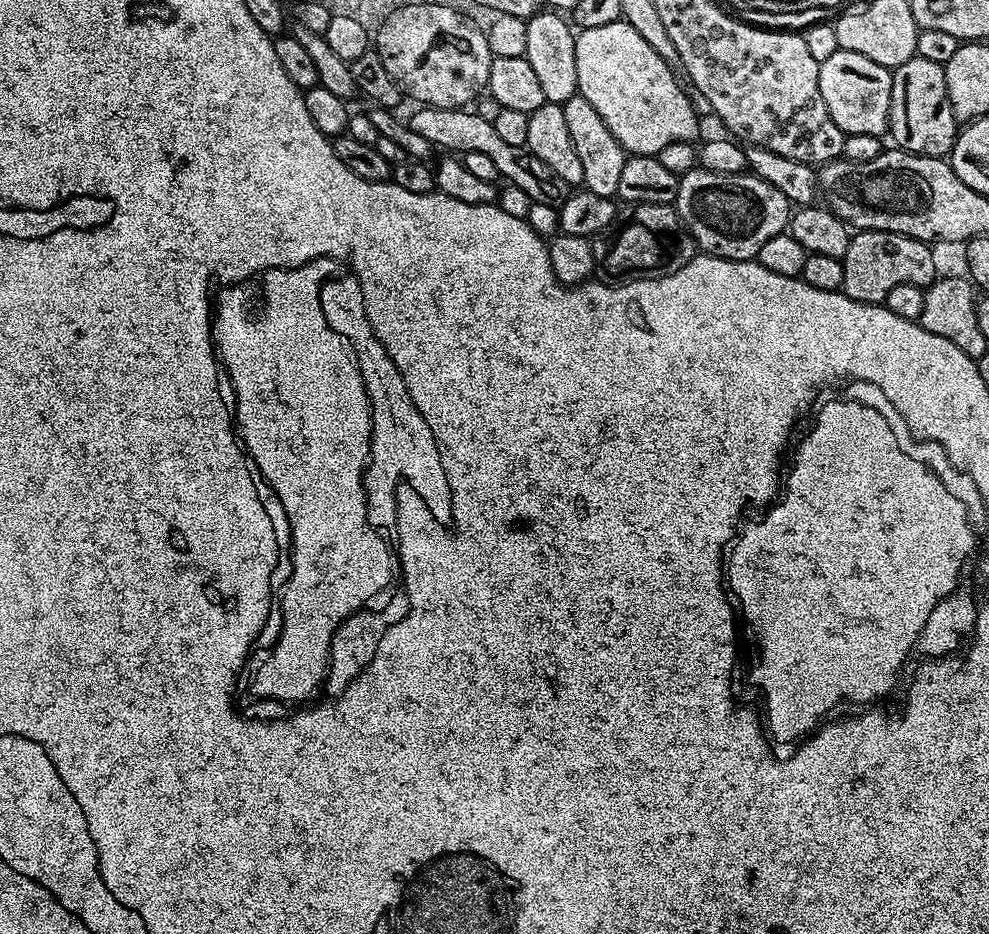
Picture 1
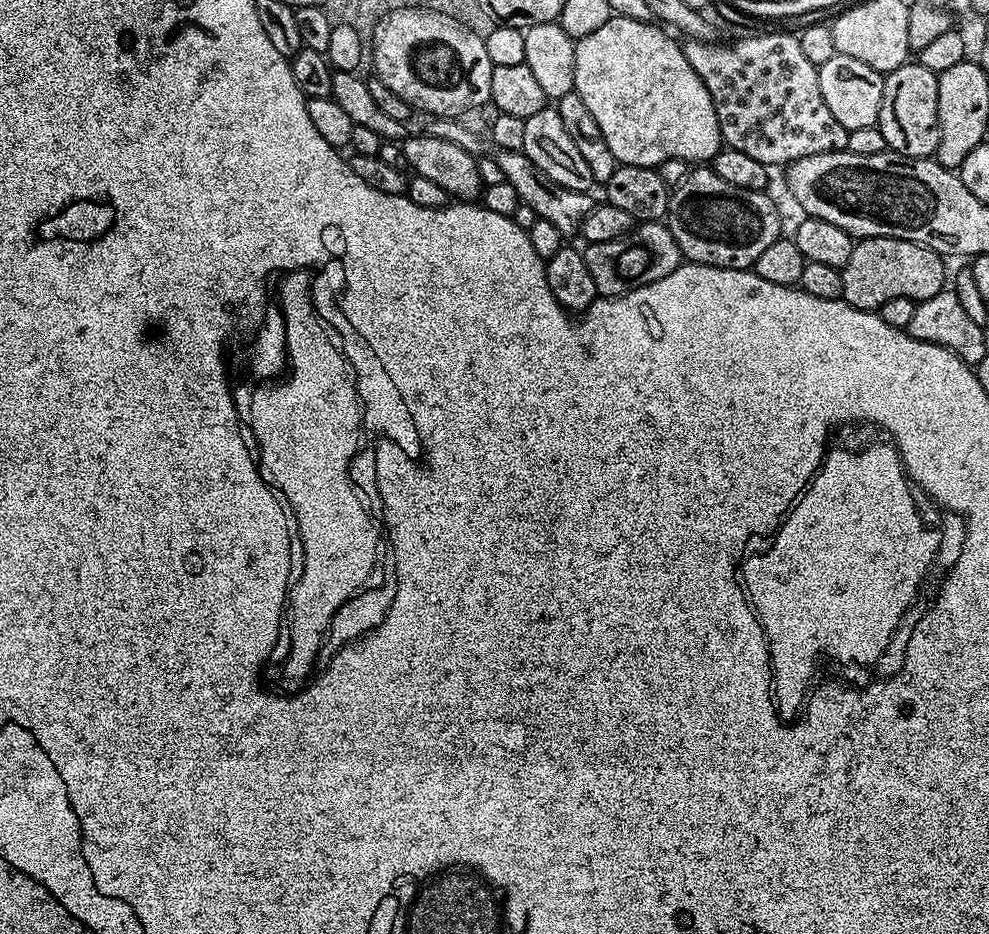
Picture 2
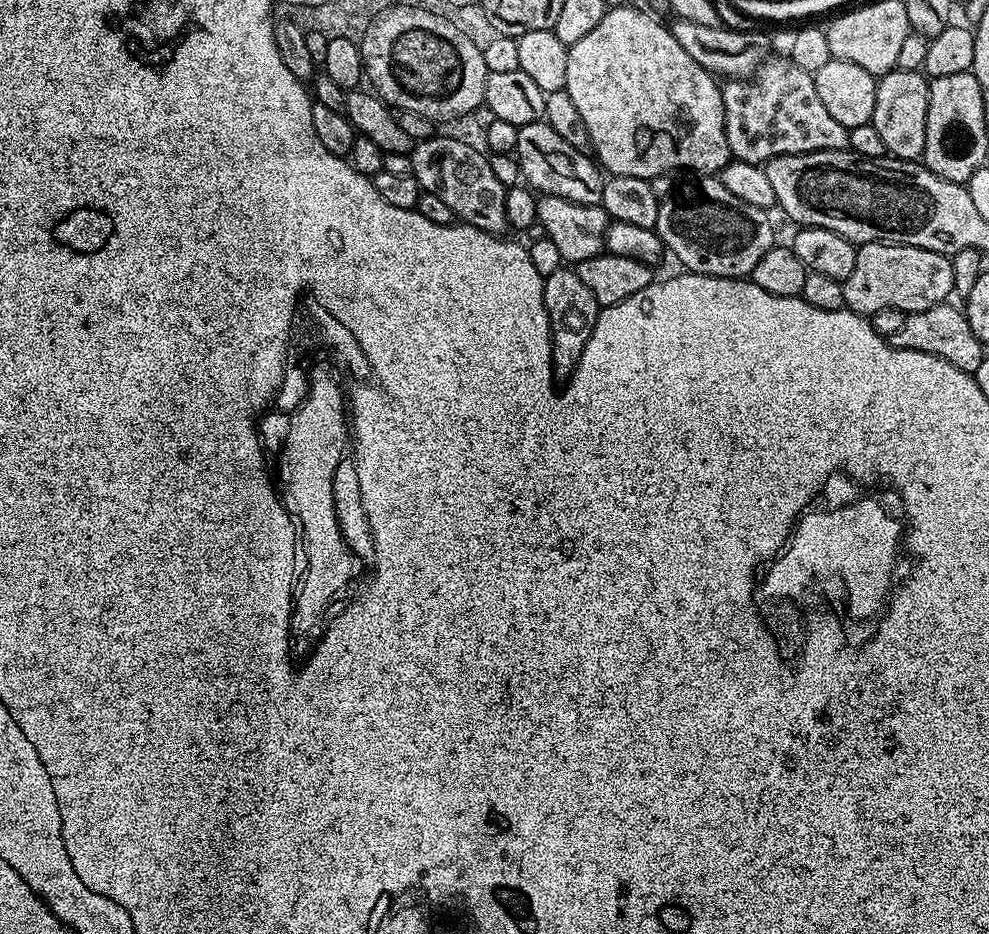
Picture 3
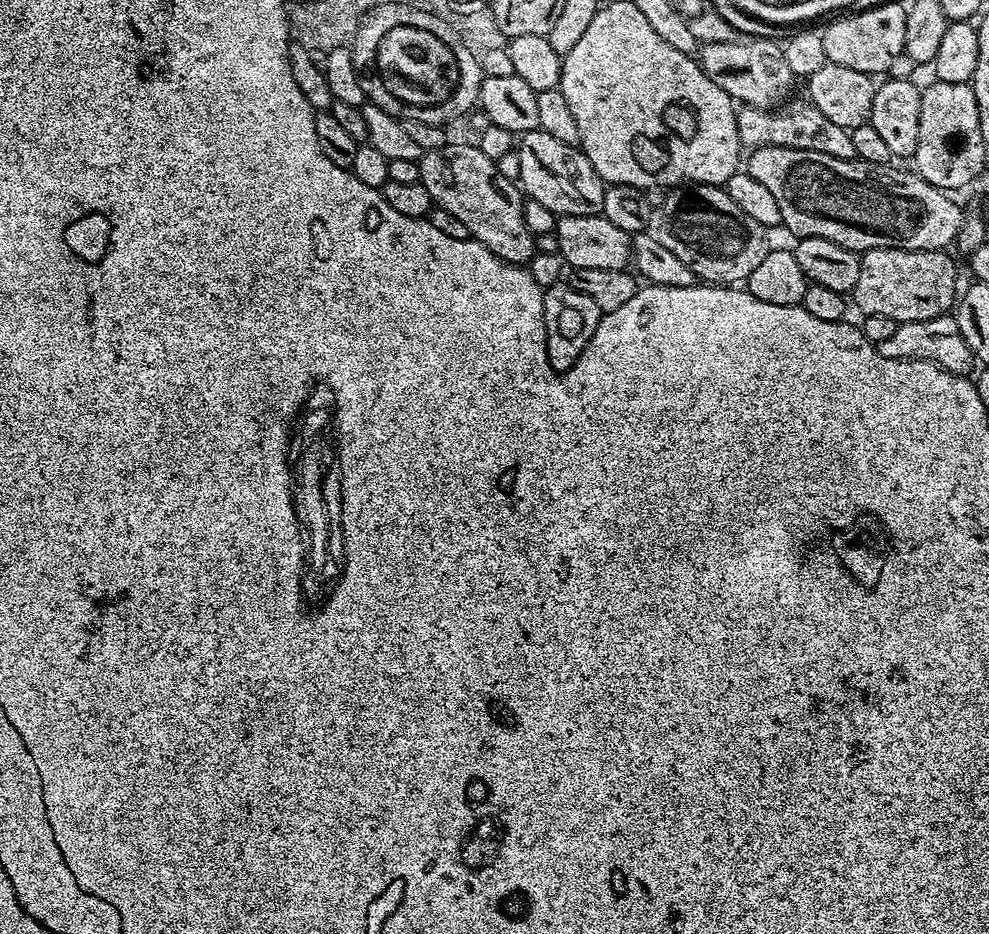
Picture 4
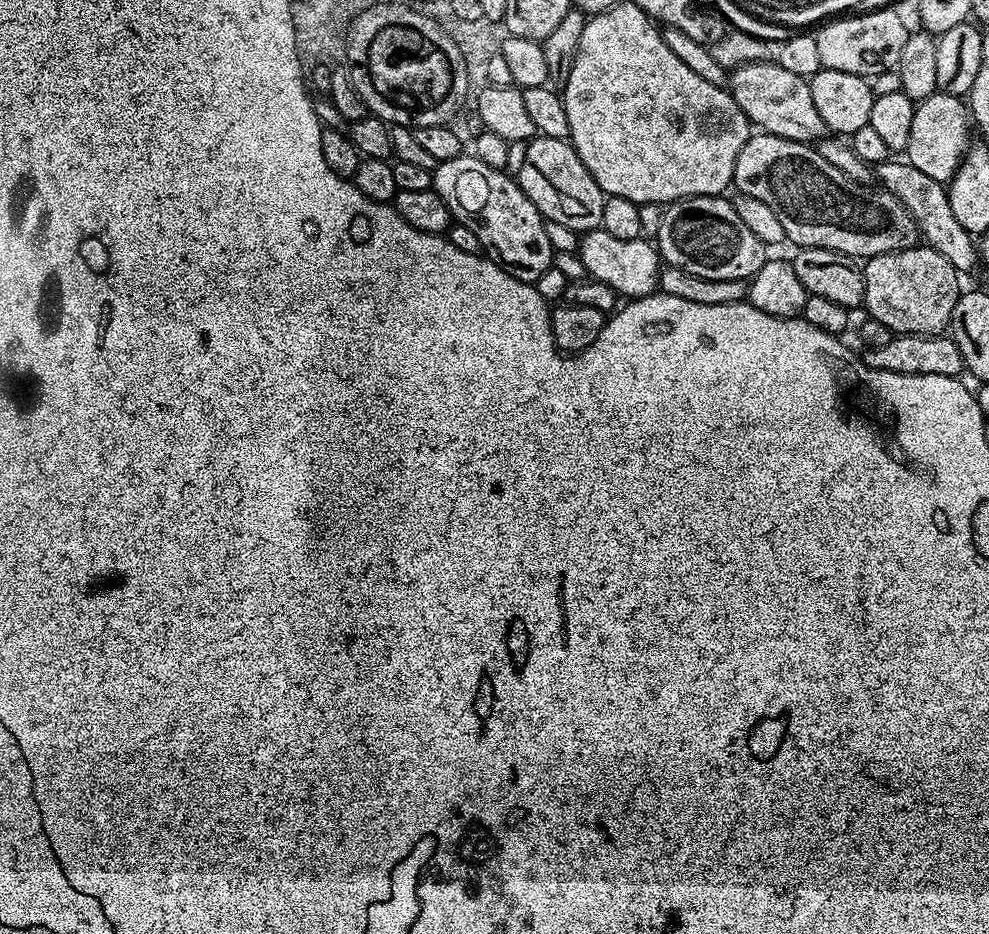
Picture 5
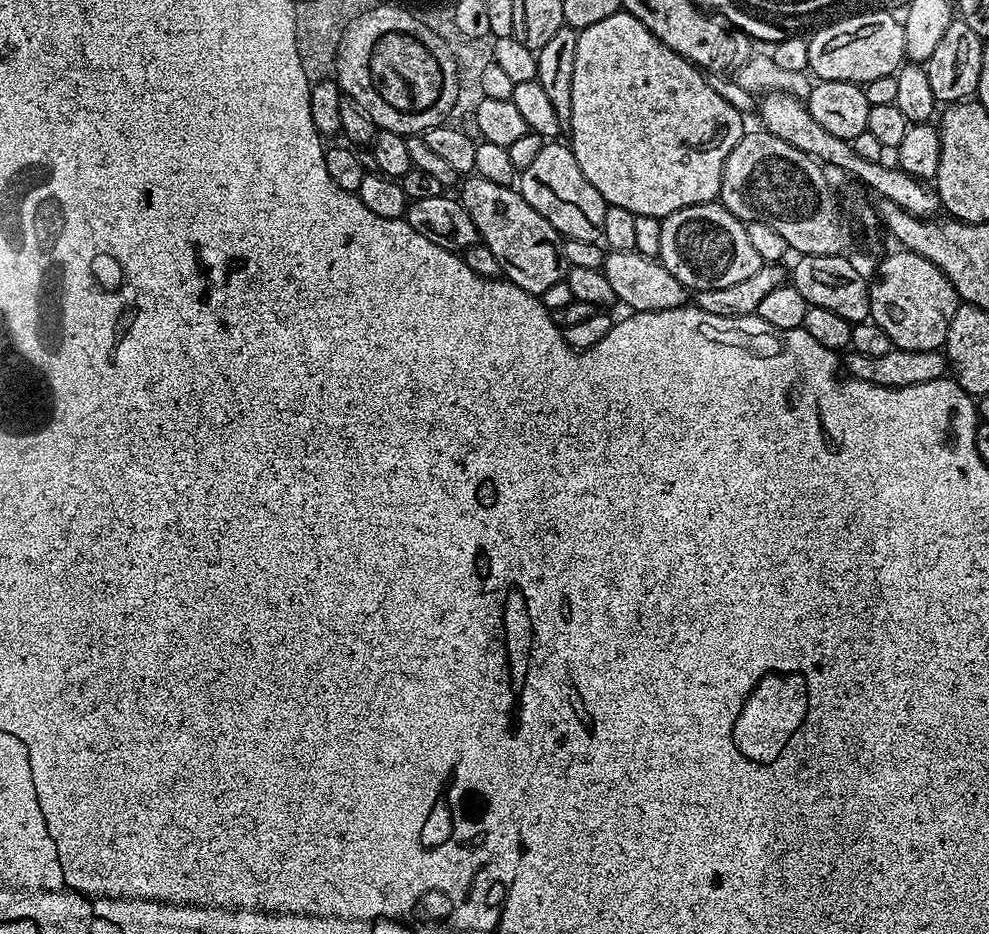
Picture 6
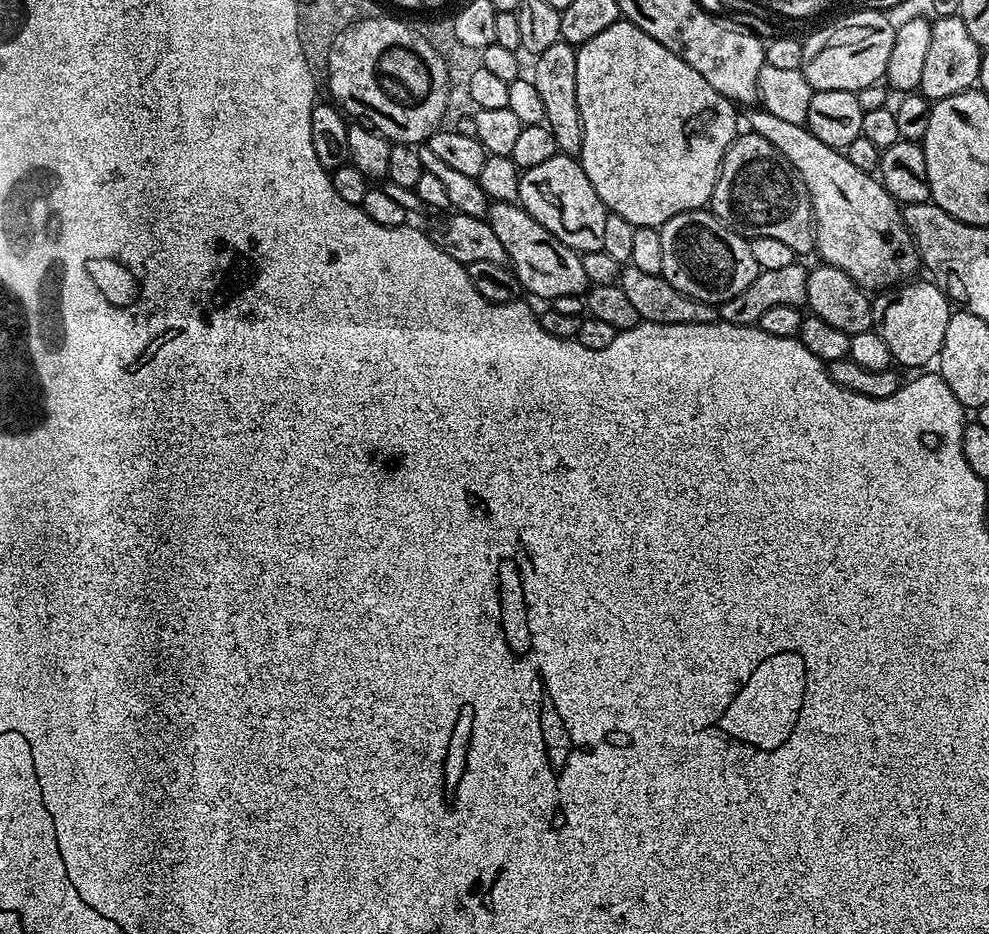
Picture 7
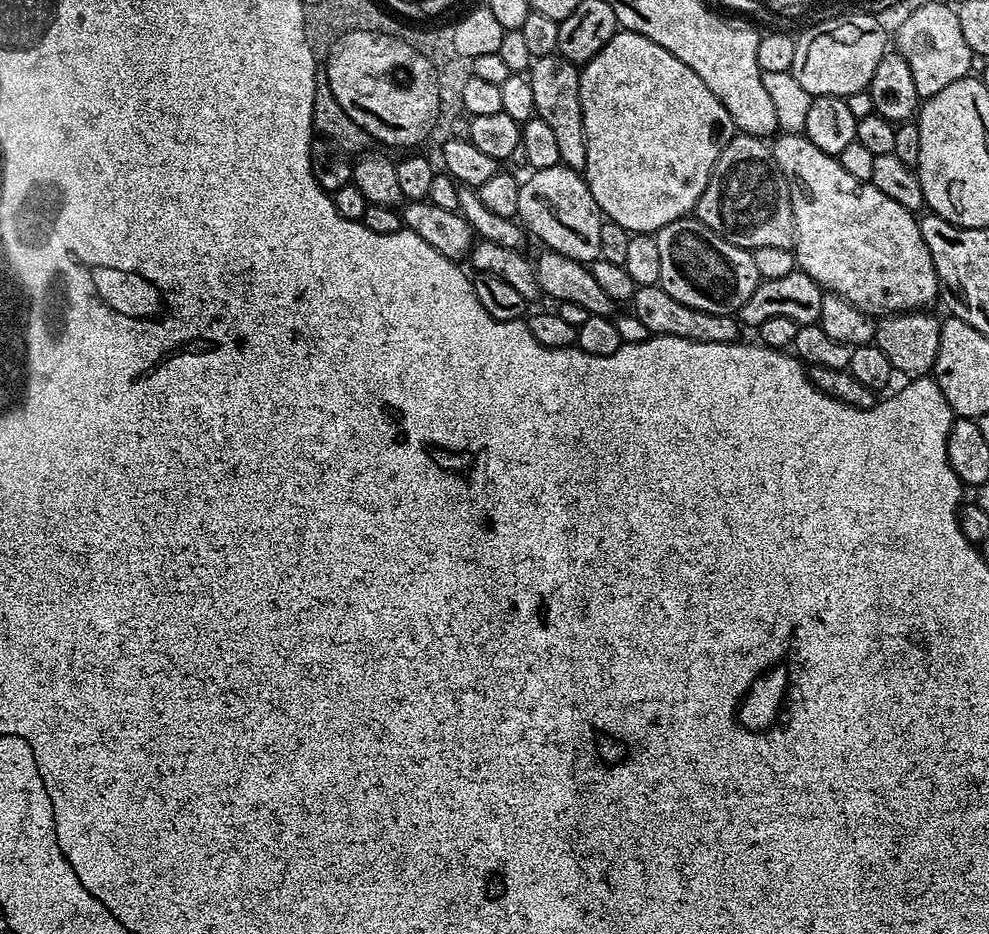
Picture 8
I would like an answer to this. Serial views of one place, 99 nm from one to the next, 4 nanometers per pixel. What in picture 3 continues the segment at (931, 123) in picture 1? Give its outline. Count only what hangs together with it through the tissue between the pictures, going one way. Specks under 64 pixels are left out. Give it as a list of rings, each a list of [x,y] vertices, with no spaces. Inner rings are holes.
[[[896,68],[879,77],[872,124],[884,143],[884,151],[897,160],[919,161],[926,146],[926,110],[930,80],[923,71],[911,72]]]

